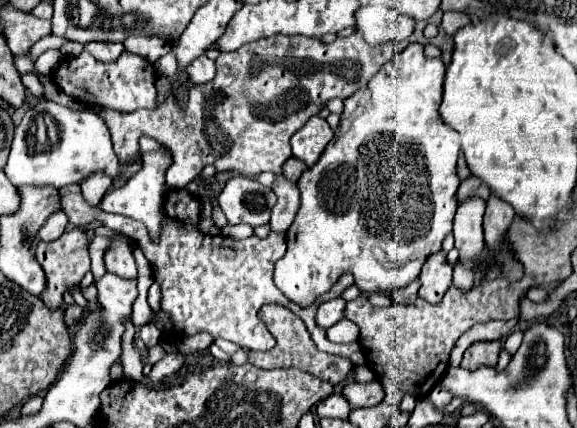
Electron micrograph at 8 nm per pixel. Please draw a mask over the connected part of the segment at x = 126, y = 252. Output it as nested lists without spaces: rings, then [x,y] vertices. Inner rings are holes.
[[[122,234],[112,238],[110,242],[112,242],[112,248],[104,256],[106,270],[114,272],[120,278],[136,280],[138,278],[138,270],[136,270],[134,258],[132,258],[132,246],[134,244],[128,238],[124,238]]]

